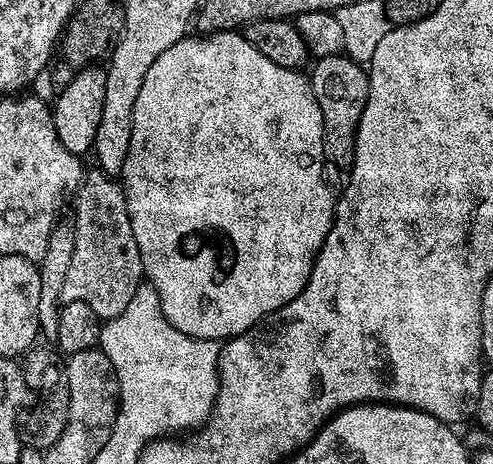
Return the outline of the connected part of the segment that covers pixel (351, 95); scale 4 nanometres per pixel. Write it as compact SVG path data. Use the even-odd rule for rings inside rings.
M343 52L318 59L314 65L310 67L309 77L317 108L321 108L323 147L327 161L332 167L350 167L355 159L357 124L361 120L361 112L365 112L365 100L369 96L368 71Z

